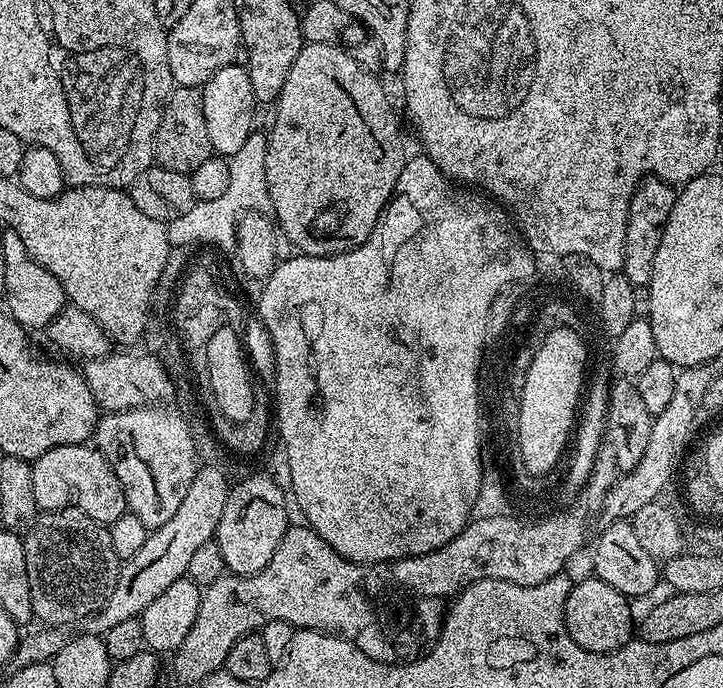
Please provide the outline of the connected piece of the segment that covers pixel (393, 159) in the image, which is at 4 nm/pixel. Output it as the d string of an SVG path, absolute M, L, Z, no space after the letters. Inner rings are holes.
M305 43L294 60L294 66L290 66L290 74L286 74L286 86L282 86L280 99L274 105L276 111L276 121L272 124L272 133L267 133L268 149L266 150L266 186L268 187L268 202L271 215L278 225L279 231L284 231L284 236L293 244L297 253L305 256L337 256L343 252L354 250L370 238L374 226L380 221L380 215L387 208L389 200L396 195L396 184L398 174L402 174L406 151L404 152L404 140L400 137L400 124L396 121L396 116L392 113L392 104L388 101L388 96L384 93L384 88L371 76L369 69L365 65L359 64L347 49L341 48L338 44L328 43ZM335 204L344 207L344 217L340 220L340 229L336 236L316 236L312 229L312 223L316 216L323 214L327 208L332 208Z

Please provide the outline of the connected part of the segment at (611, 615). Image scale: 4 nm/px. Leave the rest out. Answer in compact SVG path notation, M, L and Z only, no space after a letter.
M595 578L577 584L575 581L564 603L564 625L579 648L588 652L616 652L634 636L634 616L632 620L632 608L628 604L631 604L629 597L614 590L614 586L606 586L606 582Z

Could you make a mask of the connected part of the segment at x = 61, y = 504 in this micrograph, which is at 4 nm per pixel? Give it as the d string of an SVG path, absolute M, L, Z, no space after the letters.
M87 443L54 446L46 450L46 454L40 455L31 465L34 500L40 512L77 508L82 514L107 526L122 518L128 507L114 470L108 465L108 459L95 446L89 446Z

